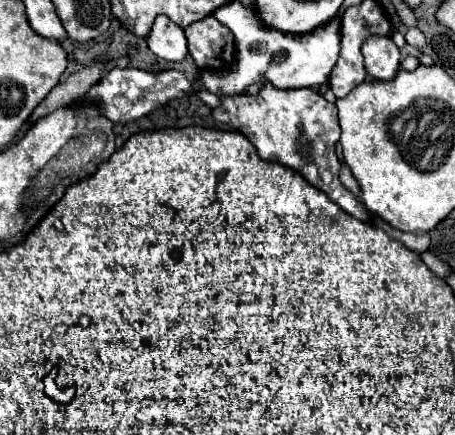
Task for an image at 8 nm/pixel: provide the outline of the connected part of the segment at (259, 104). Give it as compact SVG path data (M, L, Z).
M264 86L258 96L226 96L222 106L212 110L212 116L224 124L240 130L258 150L262 160L278 162L294 172L300 172L312 186L322 190L332 202L342 210L356 216L358 220L372 222L372 214L360 204L360 200L342 186L338 180L340 160L336 156L336 142L340 140L338 112L336 104L328 102L322 94L312 88L298 90L278 90L274 86Z

